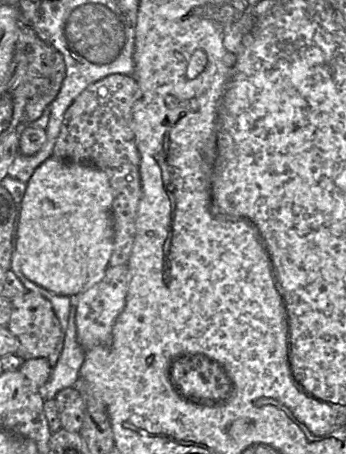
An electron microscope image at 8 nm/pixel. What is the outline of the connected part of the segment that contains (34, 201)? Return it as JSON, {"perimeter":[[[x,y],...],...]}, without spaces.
{"perimeter":[[[54,155],[46,159],[28,181],[20,211],[16,252],[25,277],[54,294],[72,298],[100,282],[109,266],[114,245],[112,202],[113,191],[102,170]]]}

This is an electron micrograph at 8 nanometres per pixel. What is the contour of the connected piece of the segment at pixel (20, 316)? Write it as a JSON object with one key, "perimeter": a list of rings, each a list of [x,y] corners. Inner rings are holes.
{"perimeter":[[[27,291],[11,300],[12,313],[7,324],[8,330],[18,339],[16,355],[23,361],[34,358],[45,358],[55,350],[60,336],[60,323],[51,303],[43,296]]]}

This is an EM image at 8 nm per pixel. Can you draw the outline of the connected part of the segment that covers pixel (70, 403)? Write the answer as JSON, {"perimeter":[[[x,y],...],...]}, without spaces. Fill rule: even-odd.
{"perimeter":[[[74,387],[60,390],[55,396],[61,428],[69,432],[80,432],[84,419],[84,402]]]}

